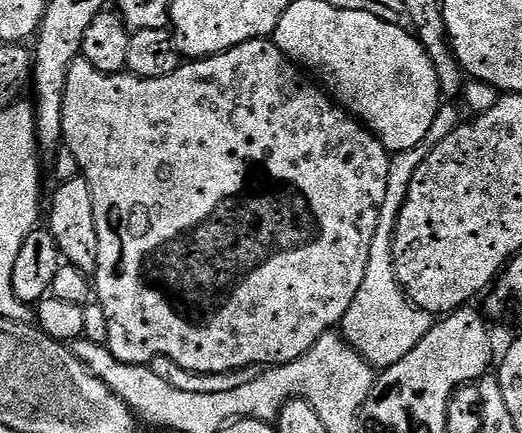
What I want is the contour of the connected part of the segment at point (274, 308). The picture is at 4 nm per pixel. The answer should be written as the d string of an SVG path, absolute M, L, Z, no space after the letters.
M260 39L260 40L258 40L258 41L246 41L246 42L245 42L245 43L241 43L241 44L240 44L240 45L238 45L238 46L237 46L237 47L233 47L233 48L232 48L232 49L227 49L227 50L225 50L225 51L224 51L224 52L223 52L223 53L215 53L215 54L213 54L213 55L212 55L212 56L211 56L211 57L205 57L205 58L202 58L202 59L191 59L191 60L188 60L188 61L187 61L187 62L186 62L186 63L183 63L183 64L180 64L180 67L179 67L179 69L178 69L178 71L176 71L176 73L170 73L170 74L169 74L169 75L165 75L165 76L164 76L164 77L162 77L162 78L161 78L161 79L145 79L145 78L144 78L144 77L132 77L132 76L130 76L130 75L128 75L128 74L127 74L127 73L126 73L126 72L122 72L122 73L102 73L102 72L101 72L101 71L97 71L97 67L93 67L93 63L89 63L89 62L88 62L88 61L87 61L87 60L86 60L86 59L85 59L85 58L84 58L84 57L82 57L82 56L81 56L81 55L80 55L80 57L78 57L78 58L77 58L77 59L76 59L76 61L74 61L74 62L73 62L73 63L72 63L72 64L71 64L71 66L70 66L70 67L69 67L69 79L65 79L65 103L64 103L64 104L63 104L63 140L62 140L62 144L63 144L63 145L64 145L64 146L65 146L65 148L67 148L67 149L68 149L68 150L69 150L69 151L73 151L73 156L74 156L74 157L75 157L75 158L76 158L76 159L77 159L77 163L78 163L78 164L79 164L79 171L80 171L80 174L81 174L81 175L82 175L82 177L84 177L84 179L86 179L86 181L87 181L87 182L88 182L88 183L89 183L89 187L90 187L90 188L91 188L91 193L92 193L92 194L93 194L93 219L97 219L97 251L98 251L98 252L99 252L99 254L98 254L98 255L97 255L97 267L96 267L96 268L95 268L95 272L94 272L94 274L93 274L93 293L94 293L94 296L95 296L95 297L96 297L96 298L97 298L97 303L98 303L98 305L100 305L100 307L101 307L101 308L103 308L103 310L104 310L104 311L105 311L105 319L106 319L106 320L107 320L107 322L108 322L108 323L109 323L109 335L108 335L108 336L107 336L107 343L106 343L106 347L107 347L107 349L108 349L108 351L110 351L110 353L112 353L112 355L114 355L114 357L116 357L116 358L117 358L117 359L121 359L121 363L129 363L129 364L130 364L130 365L147 365L147 364L148 364L148 363L150 363L150 361L151 361L151 360L152 360L152 359L153 359L153 358L155 358L155 357L164 357L164 358L165 358L165 359L173 359L173 363L177 363L177 364L178 364L178 365L180 365L180 366L181 366L181 367L185 367L185 368L186 368L186 369L188 369L188 370L189 370L189 371L193 371L193 372L194 372L194 373L228 373L228 372L229 372L229 371L233 371L233 370L234 370L234 369L244 369L244 368L245 368L245 367L249 367L249 366L250 366L250 365L257 365L257 366L260 366L260 367L270 367L270 366L272 366L272 365L284 365L284 364L285 364L285 363L289 363L289 362L290 362L290 361L292 361L292 360L293 360L293 359L297 359L297 358L298 358L298 357L300 357L300 356L301 356L301 355L305 355L305 351L309 351L309 350L310 350L310 349L311 349L311 348L313 348L313 347L314 347L314 345L315 345L315 344L316 344L316 343L317 343L317 339L318 339L318 338L319 338L319 337L324 337L324 336L325 336L325 335L326 335L326 333L330 333L330 332L332 332L332 330L334 330L334 329L335 329L335 328L336 328L336 326L338 326L338 325L339 325L339 324L340 324L340 322L342 322L342 320L343 320L343 316L344 316L344 315L345 315L345 311L349 311L349 303L353 303L353 299L354 299L354 297L355 297L355 296L357 296L357 290L359 290L359 288L360 288L360 287L361 287L361 283L362 283L362 282L363 282L363 280L364 280L364 279L365 279L365 267L366 267L366 266L367 266L367 264L368 264L368 263L369 263L369 247L370 247L370 246L371 246L371 244L372 244L372 243L373 243L373 235L374 235L374 234L375 234L375 232L376 232L376 231L377 231L377 219L378 219L378 218L379 218L379 216L380 216L380 215L381 215L381 203L385 203L385 187L389 187L389 167L390 167L390 166L391 166L391 158L392 158L392 154L390 154L390 153L388 153L388 152L387 152L387 148L385 148L385 146L384 146L384 145L383 145L383 144L382 144L382 143L380 143L380 141L379 141L379 139L378 139L378 137L376 137L376 136L375 136L375 134L374 134L374 133L372 133L372 132L371 132L371 130L370 130L370 129L368 129L368 128L367 128L367 126L366 126L366 125L364 125L364 124L362 124L362 123L360 123L360 122L359 122L359 121L358 121L358 120L356 120L356 118L354 118L354 117L352 117L352 116L351 116L351 114L350 114L350 113L348 113L348 112L347 112L347 110L346 110L346 109L344 109L344 108L342 108L342 107L340 107L340 106L339 106L339 105L338 105L338 104L336 104L336 102L335 102L335 101L334 101L334 100L332 100L332 98L331 98L331 97L330 97L330 96L328 96L328 94L327 94L327 93L326 93L326 92L324 92L324 90L323 90L323 89L322 89L322 88L320 88L320 86L319 86L319 85L318 85L318 84L315 84L315 85L316 85L316 86L315 86L315 85L311 85L311 81L310 81L310 80L311 80L311 81L312 81L312 78L311 78L311 77L310 77L310 76L308 76L308 74L307 74L307 73L306 73L306 72L304 72L304 70L303 70L303 69L302 69L302 68L300 68L300 66L299 66L299 65L298 65L298 64L296 64L296 62L293 62L293 61L290 61L290 60L289 60L289 59L288 59L288 58L287 58L287 57L284 57L284 55L283 55L283 53L282 53L282 51L280 51L280 49L278 49L278 47L277 47L277 46L275 46L275 42L274 42L274 40L271 40L271 39Z

